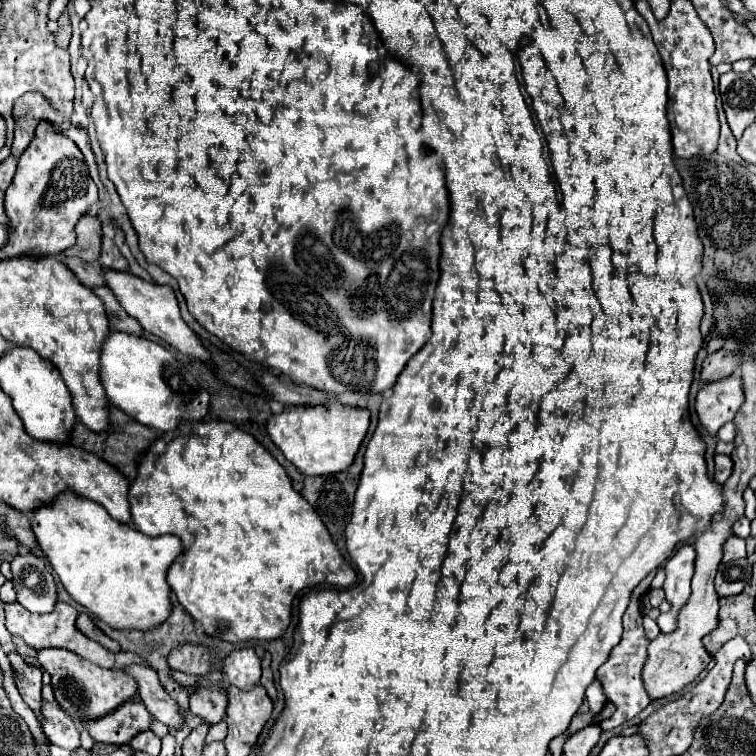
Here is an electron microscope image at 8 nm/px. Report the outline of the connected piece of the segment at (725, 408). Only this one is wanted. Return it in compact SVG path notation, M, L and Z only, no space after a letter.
M736 376L704 384L696 396L696 414L710 436L734 418L744 402L742 382Z

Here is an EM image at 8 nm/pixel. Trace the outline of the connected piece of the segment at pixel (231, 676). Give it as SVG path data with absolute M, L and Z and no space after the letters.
M254 648L232 650L222 660L222 672L232 686L248 690L260 680L260 658L256 656Z

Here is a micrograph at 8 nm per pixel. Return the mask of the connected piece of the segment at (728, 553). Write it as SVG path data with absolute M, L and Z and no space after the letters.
M730 536L730 540L724 544L724 562L746 558L746 540L740 536Z

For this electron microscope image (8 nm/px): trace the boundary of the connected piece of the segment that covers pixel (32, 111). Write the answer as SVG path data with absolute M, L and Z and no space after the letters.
M26 92L20 96L14 104L14 120L16 120L16 132L14 132L14 144L12 144L12 154L18 158L28 144L34 138L34 128L40 120L48 120L54 124L56 130L66 132L70 128L70 120L66 116L60 116L48 100L44 100L44 94L40 92Z

